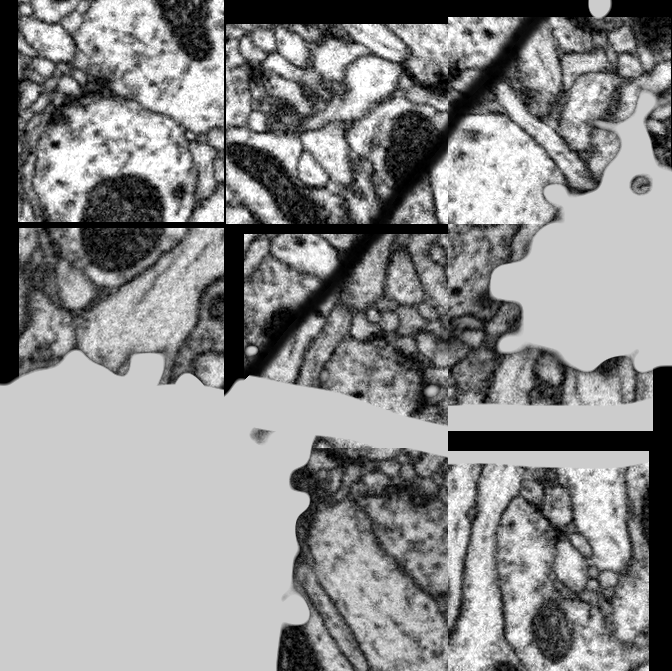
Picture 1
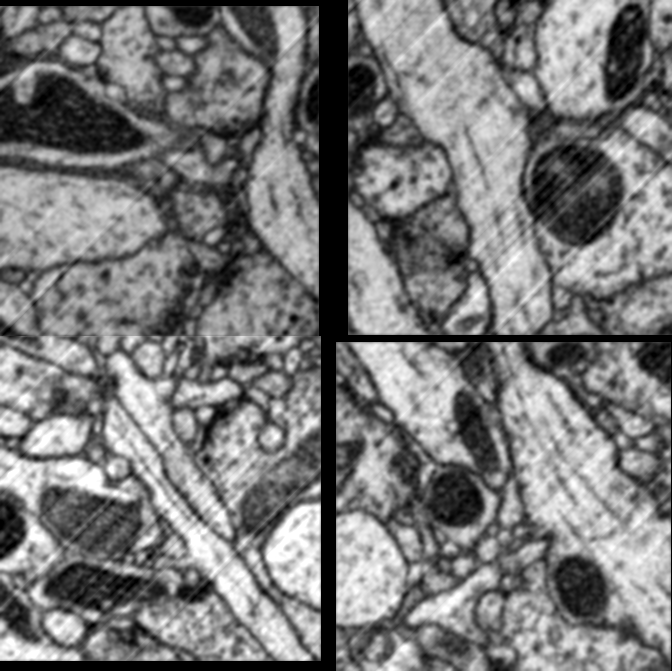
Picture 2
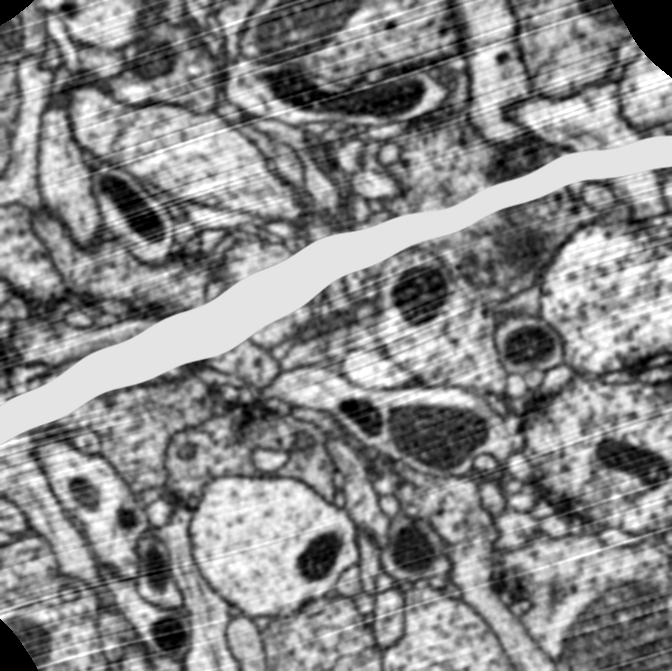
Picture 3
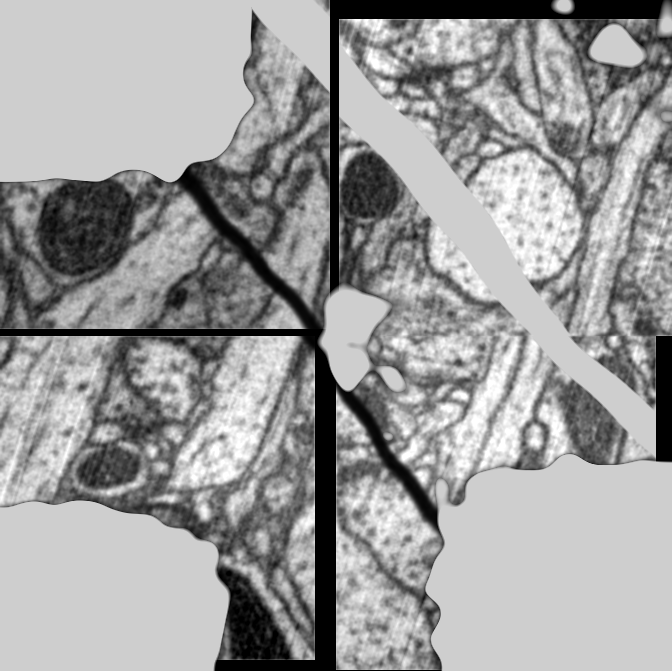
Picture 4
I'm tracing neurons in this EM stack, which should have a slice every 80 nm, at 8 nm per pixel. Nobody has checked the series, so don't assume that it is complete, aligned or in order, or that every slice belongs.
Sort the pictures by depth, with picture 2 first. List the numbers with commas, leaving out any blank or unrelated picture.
2, 4, 1, 3

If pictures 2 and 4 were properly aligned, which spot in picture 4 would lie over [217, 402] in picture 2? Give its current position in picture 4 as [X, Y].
[423, 391]

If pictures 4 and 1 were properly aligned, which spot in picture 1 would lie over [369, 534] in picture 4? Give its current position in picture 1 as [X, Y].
[391, 547]

